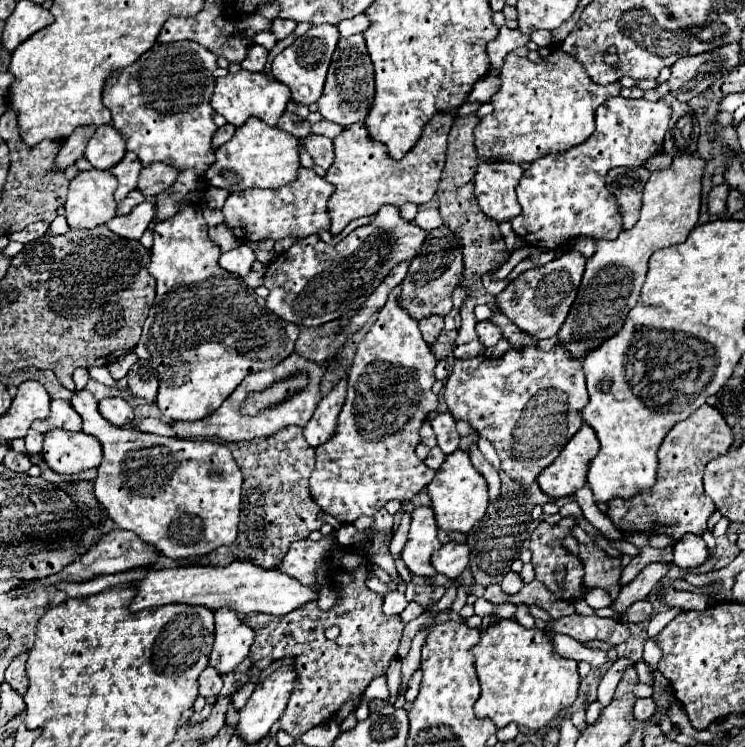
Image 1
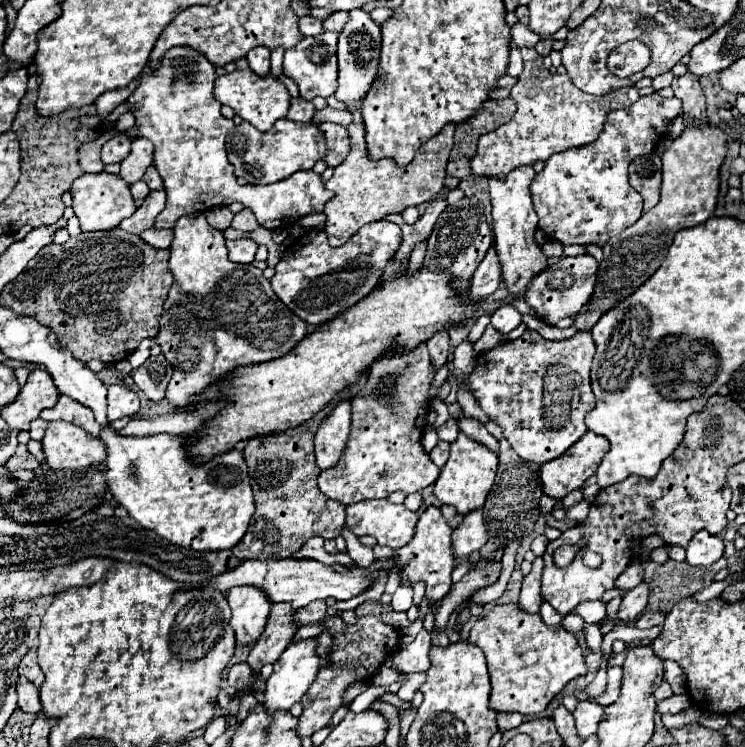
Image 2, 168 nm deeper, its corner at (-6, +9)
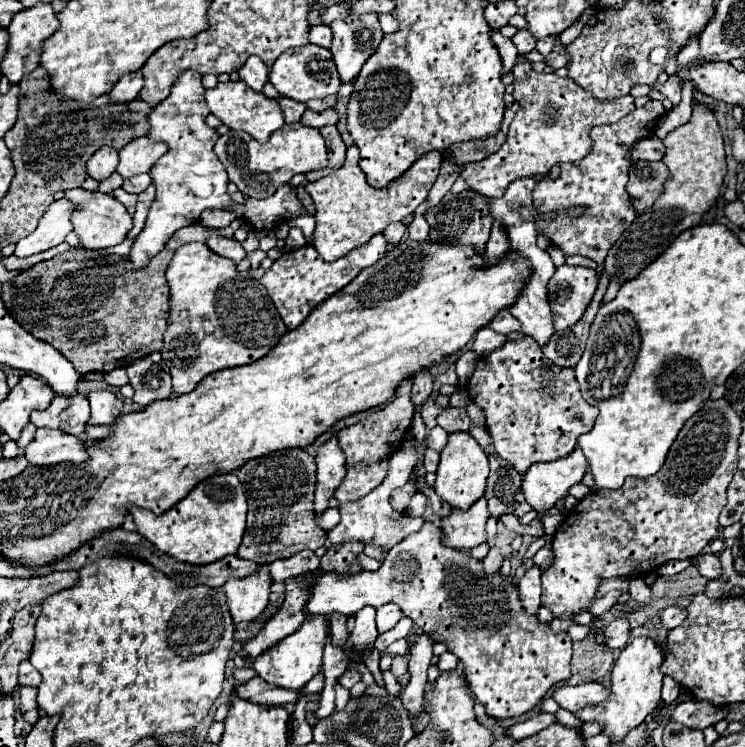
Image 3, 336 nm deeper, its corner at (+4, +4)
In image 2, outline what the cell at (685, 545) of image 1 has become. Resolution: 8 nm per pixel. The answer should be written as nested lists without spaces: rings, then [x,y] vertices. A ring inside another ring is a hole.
[[[706,530],[696,532],[690,544],[686,546],[686,562],[692,566],[708,566],[714,564],[724,552],[724,542],[720,536],[712,536]]]

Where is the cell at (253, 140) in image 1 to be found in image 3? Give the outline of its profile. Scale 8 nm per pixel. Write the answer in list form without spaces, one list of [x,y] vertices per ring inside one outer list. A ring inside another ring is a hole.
[[[302,123],[284,125],[272,133],[268,143],[258,143],[244,131],[228,131],[216,141],[214,147],[220,163],[224,165],[230,181],[246,195],[254,199],[270,197],[280,185],[288,183],[296,173],[308,173],[324,169],[328,165],[328,153],[324,137],[318,129],[304,127]]]

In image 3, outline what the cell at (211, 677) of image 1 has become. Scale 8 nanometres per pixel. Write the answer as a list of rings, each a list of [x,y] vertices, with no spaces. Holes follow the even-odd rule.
[[[254,677],[248,683],[240,683],[234,689],[236,689],[236,693],[242,699],[248,699],[248,701],[260,703],[260,705],[286,705],[286,703],[296,703],[300,699],[300,695],[302,695],[302,689],[298,689],[298,691],[282,689],[282,687],[276,687],[272,683],[262,681],[260,677]]]

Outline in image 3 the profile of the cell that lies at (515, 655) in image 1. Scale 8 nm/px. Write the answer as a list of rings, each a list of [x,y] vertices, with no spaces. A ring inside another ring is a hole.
[[[426,523],[418,533],[408,535],[402,543],[394,545],[388,551],[386,561],[378,571],[364,571],[354,577],[342,577],[336,573],[314,573],[312,591],[306,611],[314,615],[332,615],[340,613],[344,617],[356,615],[362,607],[382,607],[394,603],[410,617],[432,641],[448,645],[448,651],[454,653],[464,669],[466,683],[472,695],[486,707],[486,715],[494,719],[520,717],[532,711],[546,691],[558,681],[570,679],[570,657],[572,657],[572,639],[566,631],[554,633],[550,623],[540,623],[536,615],[524,611],[514,577],[502,577],[500,573],[486,575],[480,559],[466,555],[464,551],[450,549],[442,543],[442,529],[434,523]]]

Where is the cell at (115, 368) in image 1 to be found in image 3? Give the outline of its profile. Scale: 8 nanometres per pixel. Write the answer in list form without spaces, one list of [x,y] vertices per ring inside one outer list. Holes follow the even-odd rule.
[[[114,369],[114,373],[104,373],[104,381],[114,387],[122,387],[128,383],[128,375],[124,369]]]

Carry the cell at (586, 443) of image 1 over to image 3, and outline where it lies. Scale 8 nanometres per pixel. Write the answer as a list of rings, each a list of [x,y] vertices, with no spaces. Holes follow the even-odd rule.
[[[574,449],[570,457],[550,463],[534,463],[524,475],[522,493],[536,513],[544,513],[566,497],[568,489],[580,483],[586,471],[588,461],[584,453]]]

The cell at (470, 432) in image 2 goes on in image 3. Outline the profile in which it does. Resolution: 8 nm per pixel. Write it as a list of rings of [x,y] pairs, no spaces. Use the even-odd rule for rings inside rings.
[[[446,407],[446,409],[438,415],[438,425],[440,425],[444,431],[448,431],[448,433],[468,431],[468,429],[470,429],[470,417],[466,415],[464,409]]]

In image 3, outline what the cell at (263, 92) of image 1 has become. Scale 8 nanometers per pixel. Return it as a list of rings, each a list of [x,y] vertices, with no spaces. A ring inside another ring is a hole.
[[[244,81],[218,83],[218,87],[206,91],[206,103],[208,103],[210,113],[216,115],[226,127],[236,129],[236,131],[246,131],[260,143],[268,141],[270,135],[284,125],[284,115],[278,101],[268,99],[262,93],[256,93]]]

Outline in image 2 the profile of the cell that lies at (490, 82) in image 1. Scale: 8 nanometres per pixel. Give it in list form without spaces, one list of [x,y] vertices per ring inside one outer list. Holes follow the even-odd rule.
[[[510,48],[510,64],[508,64],[508,70],[506,70],[506,74],[508,76],[520,76],[520,72],[522,72],[522,56],[520,56],[520,52],[518,52],[518,48]]]

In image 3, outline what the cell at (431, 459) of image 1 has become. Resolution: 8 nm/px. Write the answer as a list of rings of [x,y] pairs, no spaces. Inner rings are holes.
[[[426,449],[426,451],[424,451],[424,461],[422,461],[422,465],[424,465],[426,471],[434,473],[434,471],[438,469],[438,461],[440,461],[440,453],[438,453],[438,451],[432,451],[432,449]]]

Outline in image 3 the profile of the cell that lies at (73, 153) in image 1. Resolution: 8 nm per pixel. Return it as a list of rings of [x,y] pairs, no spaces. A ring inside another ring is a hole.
[[[142,71],[140,73],[126,73],[126,77],[122,77],[122,81],[118,81],[118,85],[114,85],[110,95],[114,97],[114,101],[132,101],[138,97],[142,87],[144,87]]]

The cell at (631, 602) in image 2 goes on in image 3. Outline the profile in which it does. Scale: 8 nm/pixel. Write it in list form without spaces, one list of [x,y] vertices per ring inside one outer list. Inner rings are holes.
[[[618,617],[616,621],[612,621],[606,629],[604,629],[604,643],[610,647],[610,649],[622,649],[626,647],[628,643],[628,637],[630,637],[630,625],[626,621],[626,617]]]

